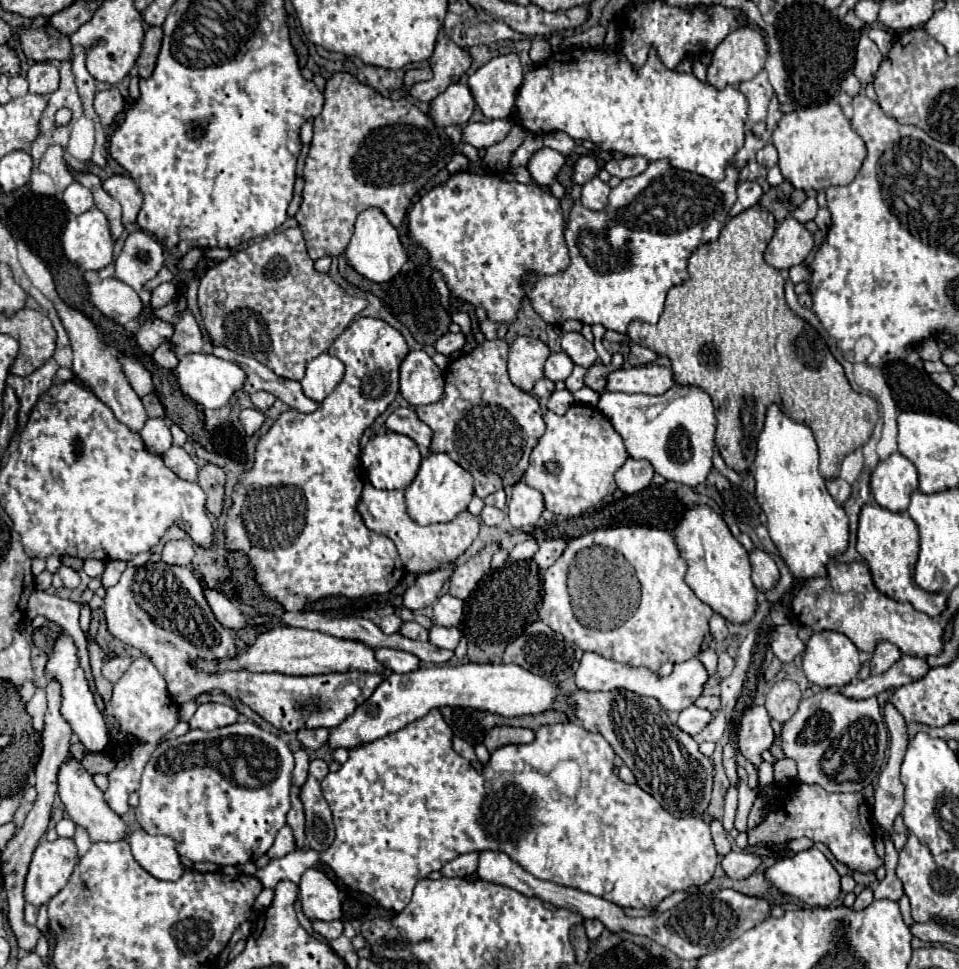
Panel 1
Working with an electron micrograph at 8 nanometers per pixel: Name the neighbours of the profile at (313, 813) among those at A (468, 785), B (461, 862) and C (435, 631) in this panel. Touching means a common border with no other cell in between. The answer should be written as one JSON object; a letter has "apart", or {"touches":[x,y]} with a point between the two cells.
{"A":{"touches":[331,817]},"B":"apart","C":"apart"}

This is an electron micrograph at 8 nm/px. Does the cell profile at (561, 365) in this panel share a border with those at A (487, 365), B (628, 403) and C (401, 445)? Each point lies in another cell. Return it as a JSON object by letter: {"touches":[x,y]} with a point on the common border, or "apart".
{"A":"apart","B":"apart","C":"apart"}

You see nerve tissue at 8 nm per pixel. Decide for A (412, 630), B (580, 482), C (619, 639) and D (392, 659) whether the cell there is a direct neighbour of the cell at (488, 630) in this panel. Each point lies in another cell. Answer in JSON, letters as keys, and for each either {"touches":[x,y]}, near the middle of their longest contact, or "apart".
{"A":"apart","B":"apart","C":{"touches":[539,606]},"D":"apart"}

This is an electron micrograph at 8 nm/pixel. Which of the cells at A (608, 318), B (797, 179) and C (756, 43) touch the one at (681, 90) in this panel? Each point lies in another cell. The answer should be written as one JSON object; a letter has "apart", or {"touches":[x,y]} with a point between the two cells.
{"A":{"touches":[677,167]},"B":"apart","C":{"touches":[720,89]}}

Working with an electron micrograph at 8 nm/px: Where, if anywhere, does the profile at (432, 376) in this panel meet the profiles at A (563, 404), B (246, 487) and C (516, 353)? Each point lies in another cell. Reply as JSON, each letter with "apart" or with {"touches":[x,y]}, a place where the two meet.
{"A":"apart","B":{"touches":[399,371]},"C":"apart"}

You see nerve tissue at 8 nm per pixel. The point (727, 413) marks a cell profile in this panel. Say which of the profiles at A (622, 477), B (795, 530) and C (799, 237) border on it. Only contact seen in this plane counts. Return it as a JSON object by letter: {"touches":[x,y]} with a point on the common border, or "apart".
{"A":"apart","B":{"touches":[794,421]},"C":{"touches":[766,248]}}

